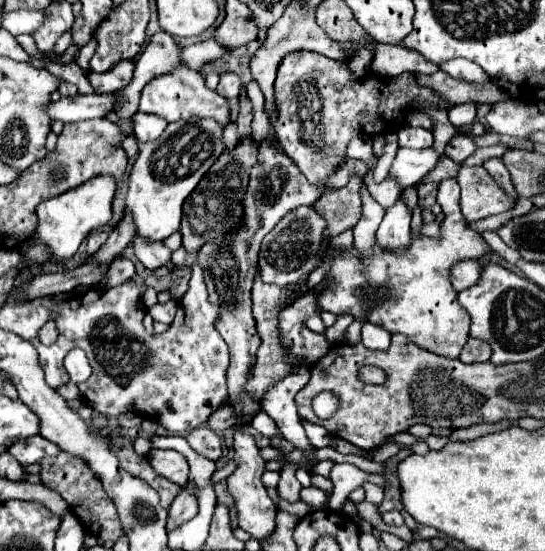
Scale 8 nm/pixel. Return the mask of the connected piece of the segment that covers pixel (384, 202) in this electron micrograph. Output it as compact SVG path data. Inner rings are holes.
M373 170L369 171L364 178L365 184L367 184L367 190L373 194L373 198L383 206L383 208L389 208L397 202L397 198L401 196L401 184L393 178L393 176L387 176L383 182L375 182L373 178Z

